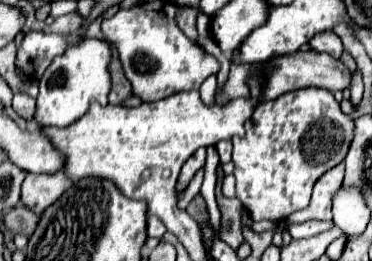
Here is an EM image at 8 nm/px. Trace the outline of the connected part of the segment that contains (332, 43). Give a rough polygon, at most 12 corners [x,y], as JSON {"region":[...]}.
{"region":[[320,33],[310,39],[312,49],[336,59],[342,55],[342,39],[336,33]]}

